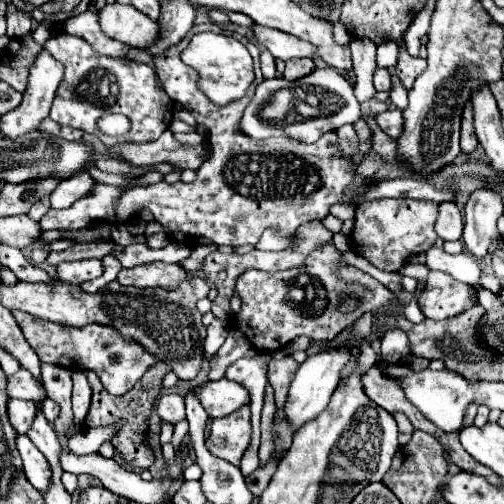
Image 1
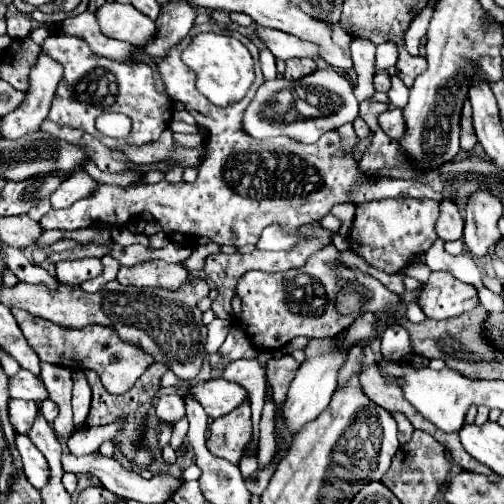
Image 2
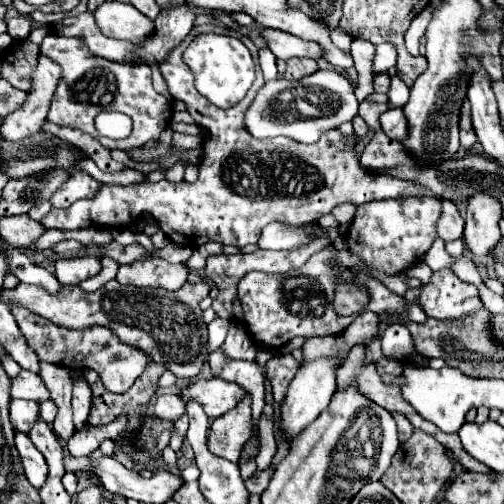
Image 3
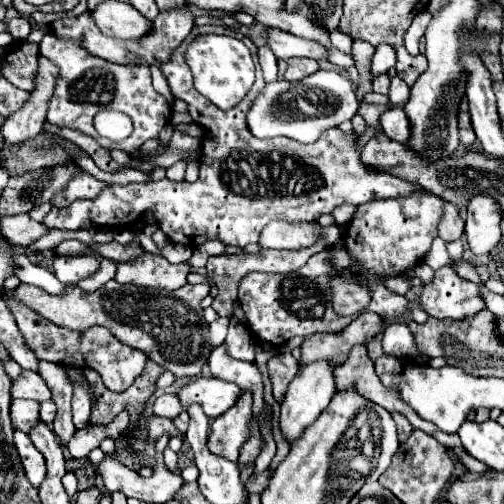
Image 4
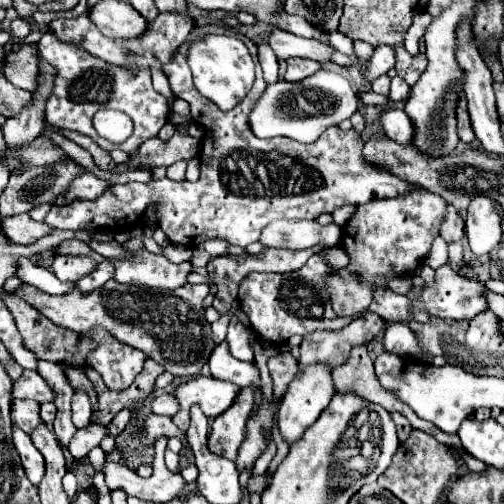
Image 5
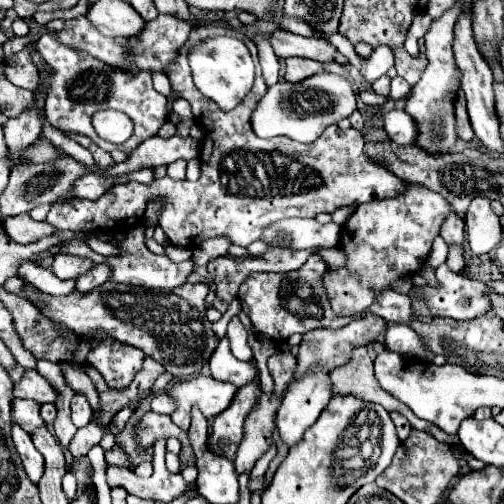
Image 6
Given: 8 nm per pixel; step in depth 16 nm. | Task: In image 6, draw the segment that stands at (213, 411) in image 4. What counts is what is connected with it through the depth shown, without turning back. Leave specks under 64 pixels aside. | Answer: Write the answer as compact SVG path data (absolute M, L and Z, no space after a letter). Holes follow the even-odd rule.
M198 374L196 378L190 378L190 380L172 382L170 390L166 390L164 394L168 394L178 408L172 414L172 418L178 420L178 426L188 428L192 420L190 408L206 408L204 414L208 418L214 418L230 404L236 390L238 388L228 382L218 382L212 376Z

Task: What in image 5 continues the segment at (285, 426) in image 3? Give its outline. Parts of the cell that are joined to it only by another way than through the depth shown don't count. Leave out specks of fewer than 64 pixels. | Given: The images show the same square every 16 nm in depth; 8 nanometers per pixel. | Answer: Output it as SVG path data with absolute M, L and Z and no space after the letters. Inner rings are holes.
M312 364L312 368L308 368L308 372L304 372L302 376L294 378L280 402L278 408L278 430L284 438L286 444L294 444L302 438L302 434L306 432L306 428L310 428L314 424L314 420L320 416L320 412L328 406L330 398L334 396L334 388L332 388L332 378L330 378L330 370L324 368L324 364Z

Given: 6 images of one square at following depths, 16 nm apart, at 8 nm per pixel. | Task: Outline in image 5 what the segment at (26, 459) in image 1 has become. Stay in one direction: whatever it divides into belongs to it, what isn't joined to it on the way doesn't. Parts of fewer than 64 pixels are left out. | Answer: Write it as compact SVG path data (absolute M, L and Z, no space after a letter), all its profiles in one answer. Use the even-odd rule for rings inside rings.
M16 424L12 426L12 440L14 440L14 446L16 446L20 458L22 458L22 466L26 470L28 480L32 484L40 484L40 480L44 476L44 458L34 448L30 436L26 432L22 432Z

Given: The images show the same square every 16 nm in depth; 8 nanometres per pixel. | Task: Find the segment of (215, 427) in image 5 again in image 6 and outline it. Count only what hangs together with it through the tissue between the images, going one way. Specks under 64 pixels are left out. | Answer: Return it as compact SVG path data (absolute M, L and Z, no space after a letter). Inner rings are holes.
M254 380L252 384L246 384L244 388L238 388L232 404L224 412L220 412L220 416L214 418L214 424L212 424L214 432L210 434L210 440L208 440L212 452L224 454L230 460L236 456L236 448L242 440L244 418L260 392L262 392L262 386L258 380Z

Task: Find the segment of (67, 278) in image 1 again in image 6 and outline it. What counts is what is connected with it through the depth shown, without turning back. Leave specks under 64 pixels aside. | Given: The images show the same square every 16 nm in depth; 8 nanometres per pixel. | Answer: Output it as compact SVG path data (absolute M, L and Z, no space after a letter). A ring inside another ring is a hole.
M58 254L54 257L52 272L54 272L58 278L62 278L62 280L66 280L66 278L76 280L80 274L84 274L84 272L90 270L92 266L94 266L94 264L92 264L92 260L88 258L81 258L70 254Z

